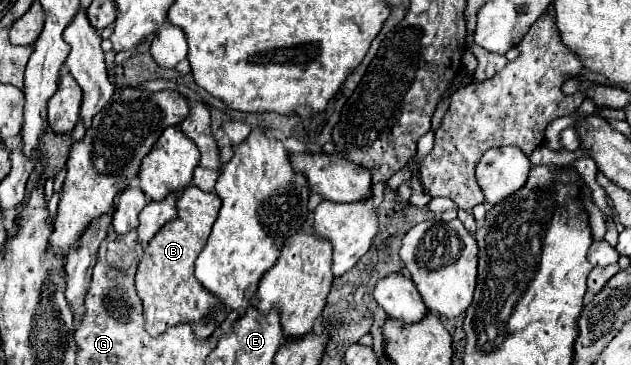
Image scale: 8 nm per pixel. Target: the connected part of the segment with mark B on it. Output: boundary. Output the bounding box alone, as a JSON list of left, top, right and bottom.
[135,186,227,338]

